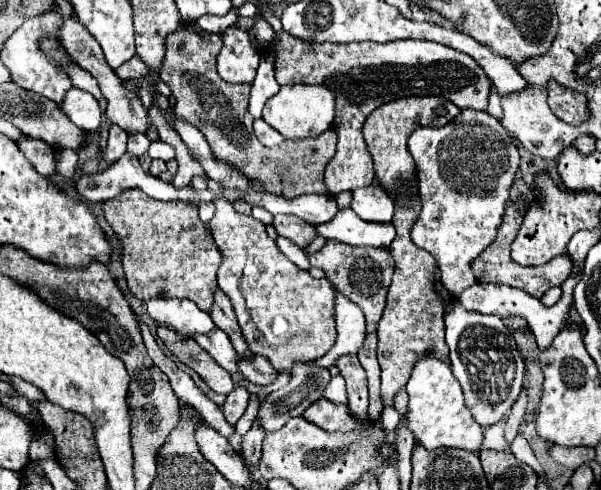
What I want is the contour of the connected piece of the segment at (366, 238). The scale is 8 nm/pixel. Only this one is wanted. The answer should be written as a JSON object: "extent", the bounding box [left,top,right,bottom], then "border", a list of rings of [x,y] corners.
{"extent":[317,208,396,246],"border":[[[341,208],[329,222],[319,224],[317,232],[349,246],[389,246],[396,234],[392,223],[361,222],[351,208]]]}

